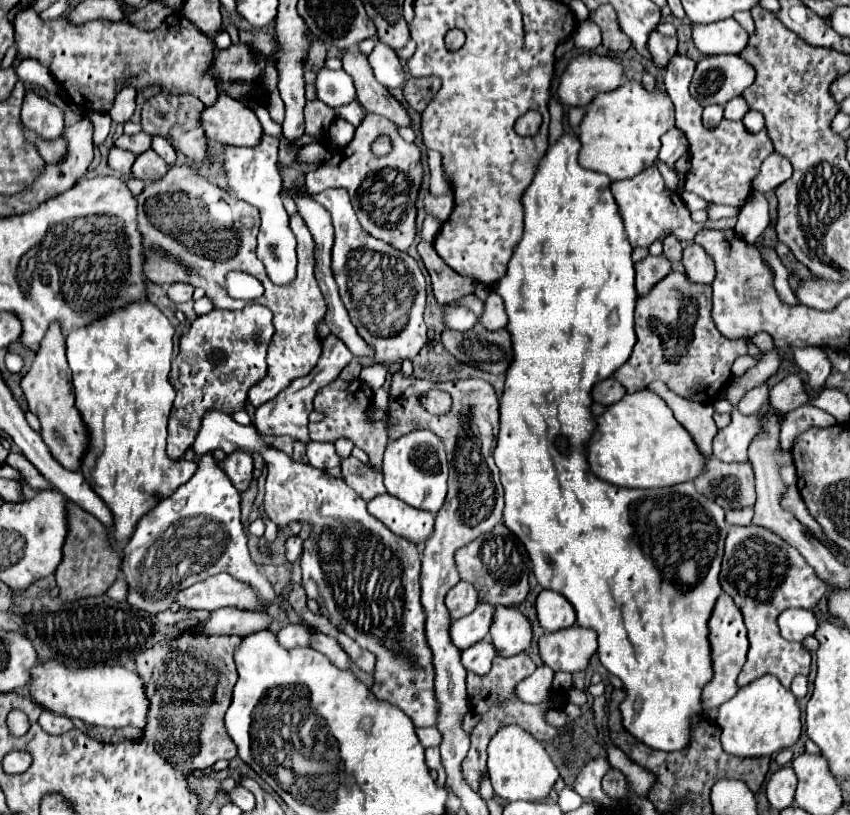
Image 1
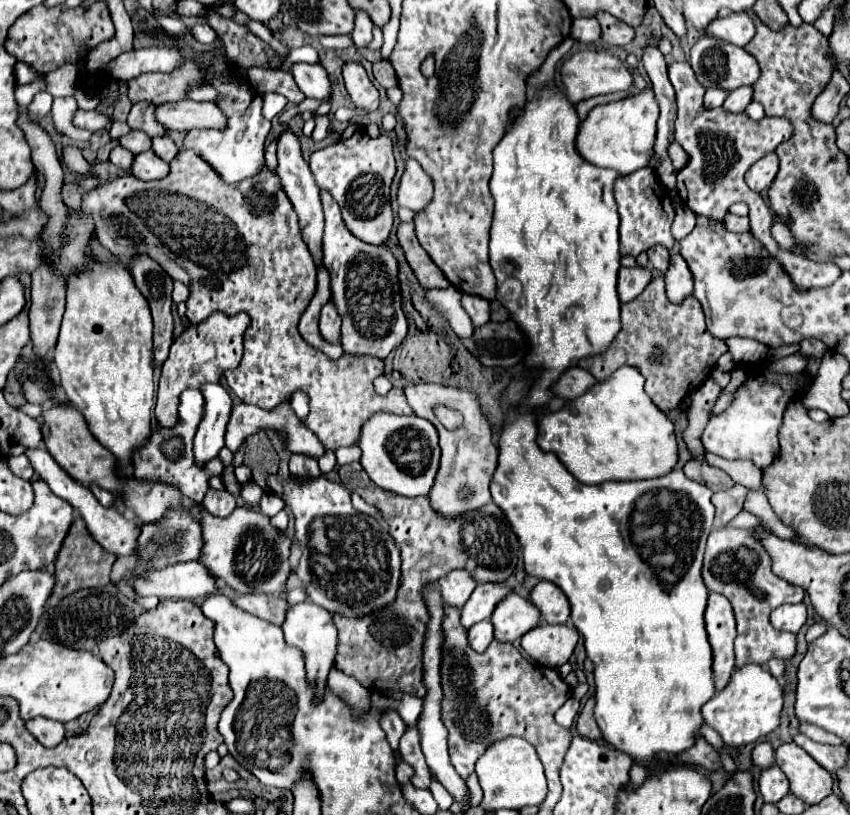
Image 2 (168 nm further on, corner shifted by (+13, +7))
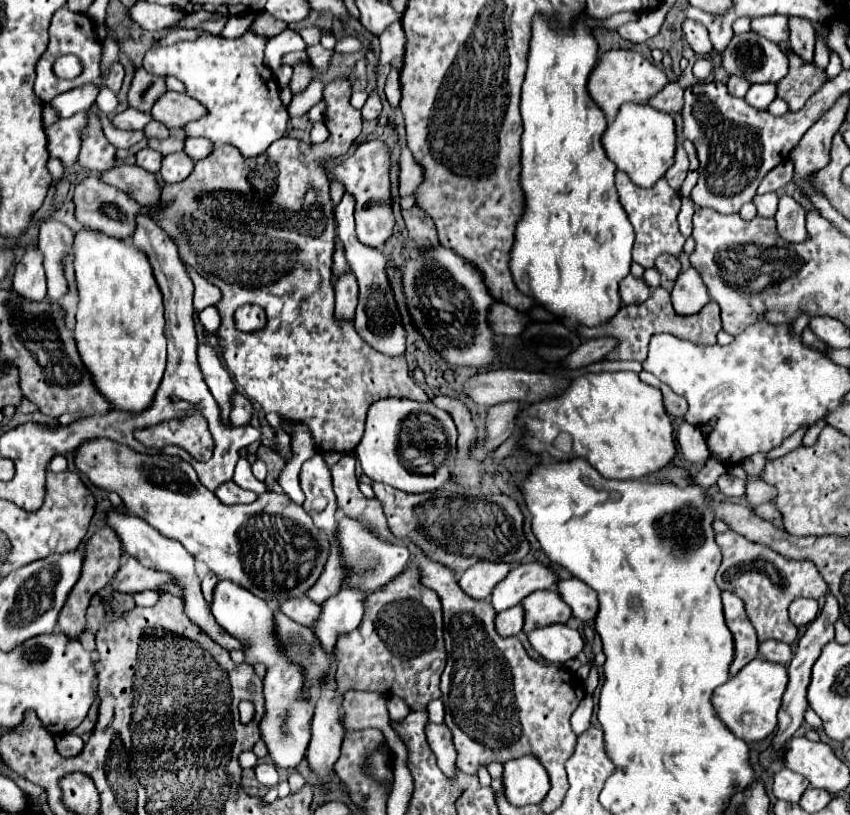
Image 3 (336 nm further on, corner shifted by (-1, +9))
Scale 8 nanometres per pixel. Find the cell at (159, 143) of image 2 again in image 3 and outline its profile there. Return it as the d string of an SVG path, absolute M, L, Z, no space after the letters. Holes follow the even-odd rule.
M187 137L185 139L185 147L183 151L193 159L193 161L199 161L203 157L207 157L213 149L213 143L207 141L207 139L195 139L195 137Z

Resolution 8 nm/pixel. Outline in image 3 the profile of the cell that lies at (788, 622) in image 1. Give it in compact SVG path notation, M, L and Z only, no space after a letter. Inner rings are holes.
M797 599L789 607L789 617L797 627L803 627L815 621L817 613L819 613L819 605L815 599Z

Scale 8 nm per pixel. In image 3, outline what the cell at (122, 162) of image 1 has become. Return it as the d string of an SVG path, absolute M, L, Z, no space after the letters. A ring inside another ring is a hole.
M145 147L145 149L137 151L135 159L137 159L137 165L139 165L139 167L147 169L149 173L157 173L157 171L161 169L161 159L163 159L163 155L157 153L157 151L153 151L153 149L149 149L149 147Z

